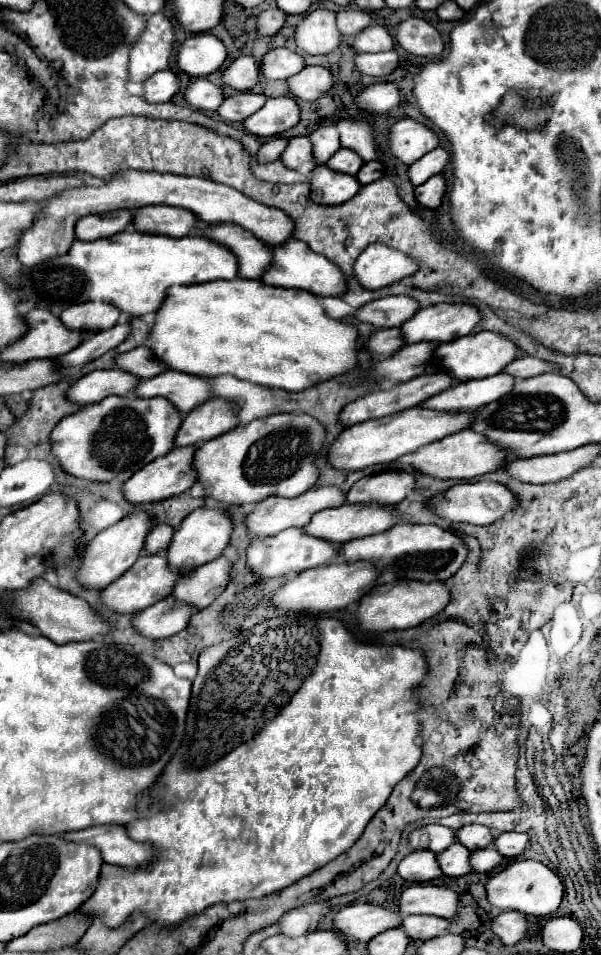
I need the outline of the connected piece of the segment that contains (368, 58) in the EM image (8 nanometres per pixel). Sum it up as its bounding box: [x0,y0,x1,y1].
[355,50,399,76]

